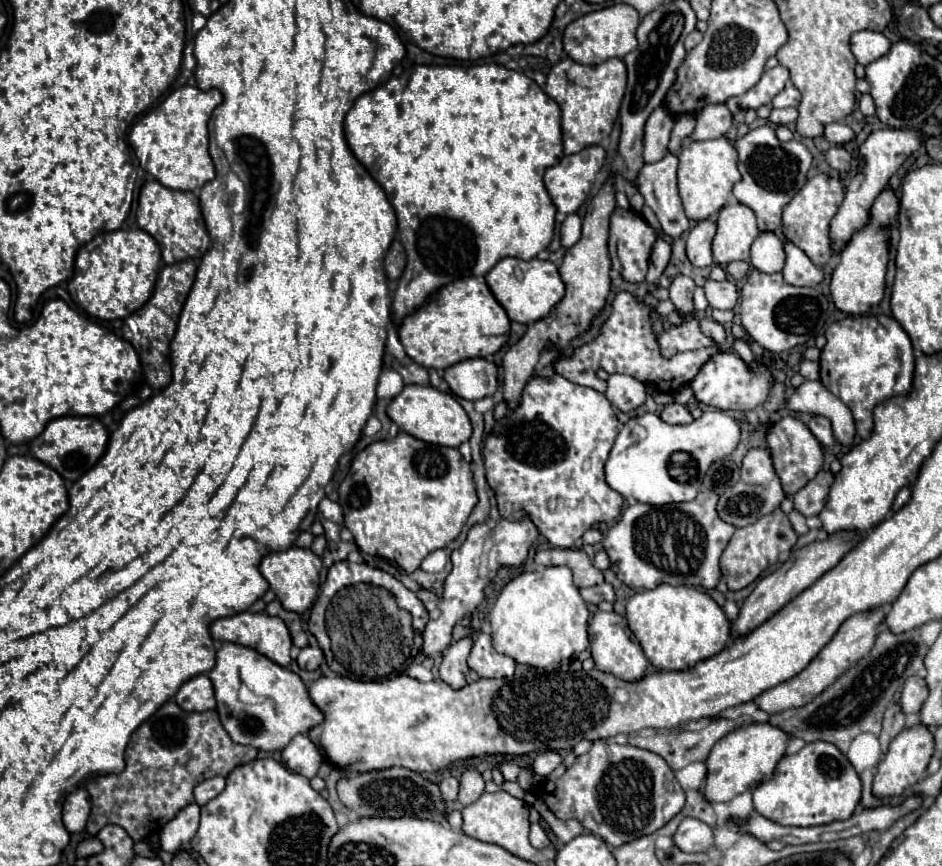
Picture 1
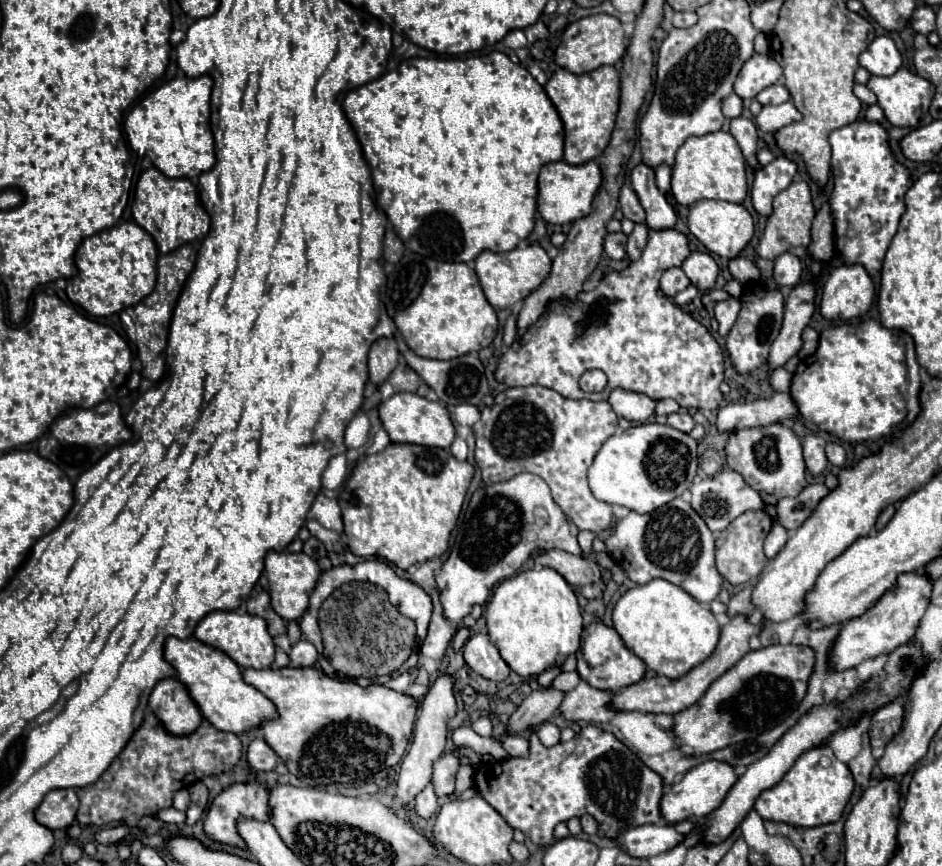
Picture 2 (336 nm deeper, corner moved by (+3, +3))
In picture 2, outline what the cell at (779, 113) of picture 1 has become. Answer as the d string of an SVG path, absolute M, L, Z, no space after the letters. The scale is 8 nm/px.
M784 102L778 106L764 106L762 112L756 116L756 124L764 134L772 134L792 122L798 122L802 116L796 110L796 106L792 102Z

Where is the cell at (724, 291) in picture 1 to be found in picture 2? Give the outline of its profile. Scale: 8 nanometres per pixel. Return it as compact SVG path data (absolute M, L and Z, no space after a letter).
M728 298L728 300L716 304L714 316L716 316L718 324L720 324L720 328L718 328L720 336L726 336L730 332L730 326L734 326L734 322L736 322L738 310L740 310L740 302L736 298Z

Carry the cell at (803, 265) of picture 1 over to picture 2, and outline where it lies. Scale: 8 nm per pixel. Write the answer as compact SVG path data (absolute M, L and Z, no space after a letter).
M780 254L774 260L774 272L772 278L778 286L796 286L802 274L802 266L800 260L792 254Z

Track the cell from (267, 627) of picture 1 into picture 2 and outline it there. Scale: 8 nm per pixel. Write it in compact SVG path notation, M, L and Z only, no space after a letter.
M210 612L194 630L194 638L222 650L226 656L230 656L240 668L270 668L274 662L274 642L268 634L266 622L258 616L250 614L236 614L236 612Z

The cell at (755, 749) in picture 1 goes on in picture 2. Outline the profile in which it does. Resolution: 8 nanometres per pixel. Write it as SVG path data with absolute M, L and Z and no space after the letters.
M708 760L704 764L698 764L690 768L680 782L674 782L664 790L662 802L660 802L660 814L668 824L678 824L682 820L702 820L706 814L716 810L728 790L734 786L738 776L734 774L734 768L728 766L726 762L718 760Z

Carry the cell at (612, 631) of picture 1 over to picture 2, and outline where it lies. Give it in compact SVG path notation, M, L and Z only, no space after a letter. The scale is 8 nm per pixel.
M594 622L586 628L586 634L582 638L582 662L586 662L588 674L584 674L584 680L598 690L618 692L634 682L640 682L646 672L646 664L634 656L618 636L618 632L610 626L604 626L602 622Z

